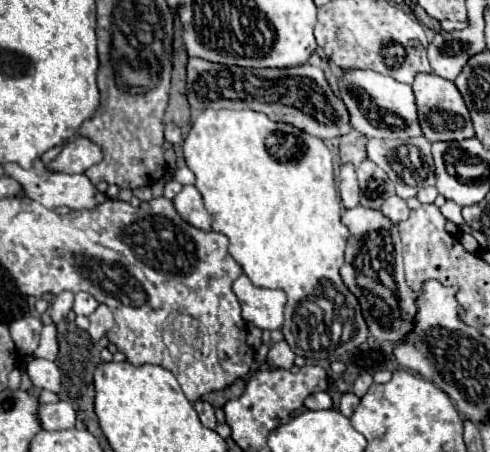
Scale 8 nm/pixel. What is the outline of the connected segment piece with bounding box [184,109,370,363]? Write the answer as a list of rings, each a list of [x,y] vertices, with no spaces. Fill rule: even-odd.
[[[206,109],[202,111],[196,121],[192,123],[192,129],[188,133],[188,137],[184,139],[184,157],[186,157],[186,165],[192,169],[192,173],[196,175],[196,189],[202,193],[204,197],[204,205],[206,211],[212,217],[212,229],[218,233],[224,233],[230,239],[228,251],[230,255],[236,259],[236,263],[242,267],[242,271],[248,275],[248,279],[256,285],[256,287],[266,287],[266,289],[282,289],[288,295],[288,305],[284,311],[284,325],[282,325],[282,333],[286,343],[290,345],[290,349],[296,355],[302,355],[308,361],[328,361],[328,359],[336,359],[352,349],[356,349],[358,345],[362,345],[370,331],[366,327],[366,321],[362,317],[362,311],[358,307],[358,299],[348,291],[348,287],[344,285],[342,277],[340,277],[340,267],[344,263],[344,247],[348,241],[348,231],[346,225],[340,221],[340,195],[336,191],[336,183],[334,183],[334,175],[332,175],[332,153],[328,151],[328,147],[324,145],[322,139],[312,137],[292,125],[286,123],[276,123],[270,121],[266,115],[244,109],[244,111],[232,111],[232,109]]]

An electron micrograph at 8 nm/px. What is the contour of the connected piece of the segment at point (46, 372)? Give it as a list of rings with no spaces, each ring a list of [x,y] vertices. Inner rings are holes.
[[[30,359],[26,365],[26,371],[38,389],[46,389],[52,393],[60,393],[60,371],[56,363],[48,359]]]

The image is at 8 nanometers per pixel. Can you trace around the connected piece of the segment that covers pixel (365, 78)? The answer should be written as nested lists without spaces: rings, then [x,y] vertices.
[[[342,69],[342,75],[338,79],[338,95],[350,113],[352,129],[364,133],[366,137],[410,139],[422,135],[418,127],[412,87],[396,81],[394,77],[378,75],[378,71],[370,69],[354,69],[354,71]]]

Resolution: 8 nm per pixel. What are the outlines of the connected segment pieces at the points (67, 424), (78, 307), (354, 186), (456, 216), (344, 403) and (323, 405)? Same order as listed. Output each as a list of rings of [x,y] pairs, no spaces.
[[[58,401],[54,405],[40,405],[38,417],[40,417],[40,423],[46,431],[72,429],[76,423],[76,411],[66,401]]]
[[[76,293],[76,301],[74,301],[74,313],[76,315],[90,315],[94,313],[94,309],[98,307],[98,301],[90,295],[90,293]]]
[[[352,163],[340,165],[340,195],[342,195],[342,203],[346,209],[358,205],[360,187],[358,187],[358,179],[356,179]]]
[[[446,201],[444,205],[442,205],[442,215],[448,219],[448,221],[452,221],[454,225],[464,225],[464,219],[462,219],[462,209],[454,203],[454,201]]]
[[[344,393],[342,399],[340,399],[340,413],[344,417],[352,417],[352,413],[354,413],[358,403],[360,403],[360,399],[354,393]]]
[[[320,391],[320,393],[314,393],[314,395],[306,397],[304,405],[306,405],[308,409],[330,409],[330,407],[332,407],[332,399],[330,399],[328,393]]]

